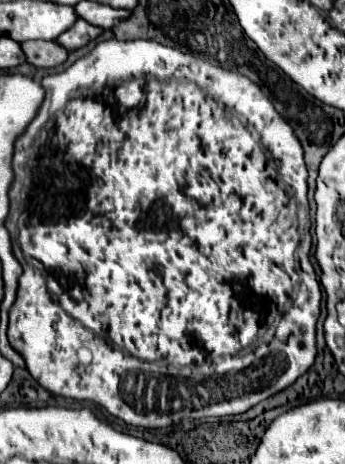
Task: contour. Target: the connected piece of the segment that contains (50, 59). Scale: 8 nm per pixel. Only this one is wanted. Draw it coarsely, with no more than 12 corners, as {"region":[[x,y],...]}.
{"region":[[25,41],[27,63],[51,69],[67,59],[55,41]]}

